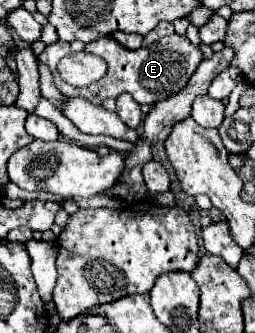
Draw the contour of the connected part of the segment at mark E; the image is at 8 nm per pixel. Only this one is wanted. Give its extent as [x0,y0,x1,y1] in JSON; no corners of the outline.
[38,34,202,106]

